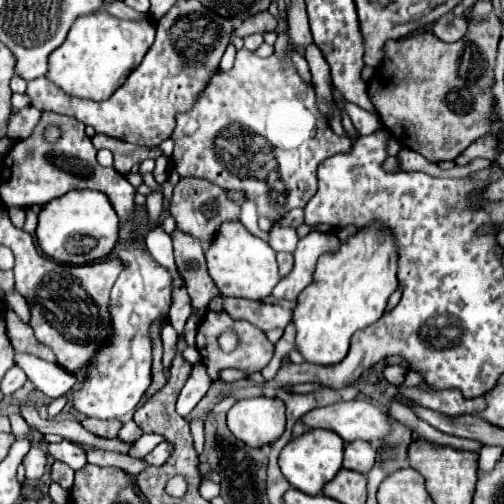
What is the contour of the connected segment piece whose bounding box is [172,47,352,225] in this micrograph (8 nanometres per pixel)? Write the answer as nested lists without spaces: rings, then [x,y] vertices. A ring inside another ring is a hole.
[[[244,47],[236,51],[232,69],[218,69],[204,91],[196,97],[192,109],[178,115],[172,141],[172,161],[178,175],[202,177],[222,189],[242,191],[244,199],[256,203],[258,215],[270,219],[272,225],[276,225],[294,207],[306,207],[316,193],[316,169],[324,159],[352,149],[350,139],[334,135],[326,117],[316,105],[314,89],[298,77],[290,57],[286,57],[284,67],[276,55],[262,59]]]

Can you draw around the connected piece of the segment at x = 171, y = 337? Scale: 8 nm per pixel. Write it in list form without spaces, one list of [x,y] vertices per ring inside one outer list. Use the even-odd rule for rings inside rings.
[[[166,323],[162,327],[162,345],[164,345],[164,355],[162,355],[162,367],[164,367],[164,375],[168,373],[170,365],[172,365],[172,359],[176,355],[176,341],[178,341],[178,335],[176,331],[172,329],[170,323]]]

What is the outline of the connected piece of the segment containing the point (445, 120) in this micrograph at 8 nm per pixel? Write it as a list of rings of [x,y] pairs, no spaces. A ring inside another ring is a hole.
[[[490,13],[484,23],[470,23],[466,37],[456,43],[444,43],[428,31],[388,41],[384,47],[386,59],[380,67],[376,67],[376,73],[368,83],[368,95],[388,133],[402,147],[424,155],[430,163],[452,161],[478,137],[488,135],[490,131],[486,119],[492,119],[492,71],[496,65],[500,35],[502,23],[494,13]]]

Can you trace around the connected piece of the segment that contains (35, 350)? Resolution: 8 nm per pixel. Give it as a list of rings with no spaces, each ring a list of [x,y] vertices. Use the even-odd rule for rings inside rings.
[[[8,311],[6,313],[6,325],[8,325],[8,337],[12,341],[12,347],[18,353],[32,353],[32,355],[38,355],[40,359],[54,361],[50,349],[48,347],[42,347],[36,341],[36,337],[32,333],[32,327],[26,325],[14,311]]]

